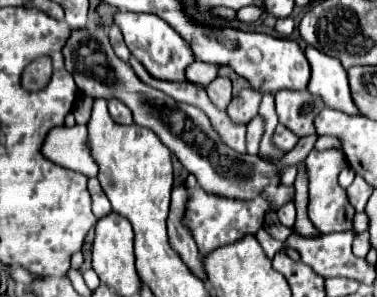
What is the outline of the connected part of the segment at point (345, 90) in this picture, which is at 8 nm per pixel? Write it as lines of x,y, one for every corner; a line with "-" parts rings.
313,47
305,49
305,55
311,65
311,81
309,91
323,99
327,107
343,111
347,115
359,115
357,105
353,103
347,71
337,57
329,57
319,53

